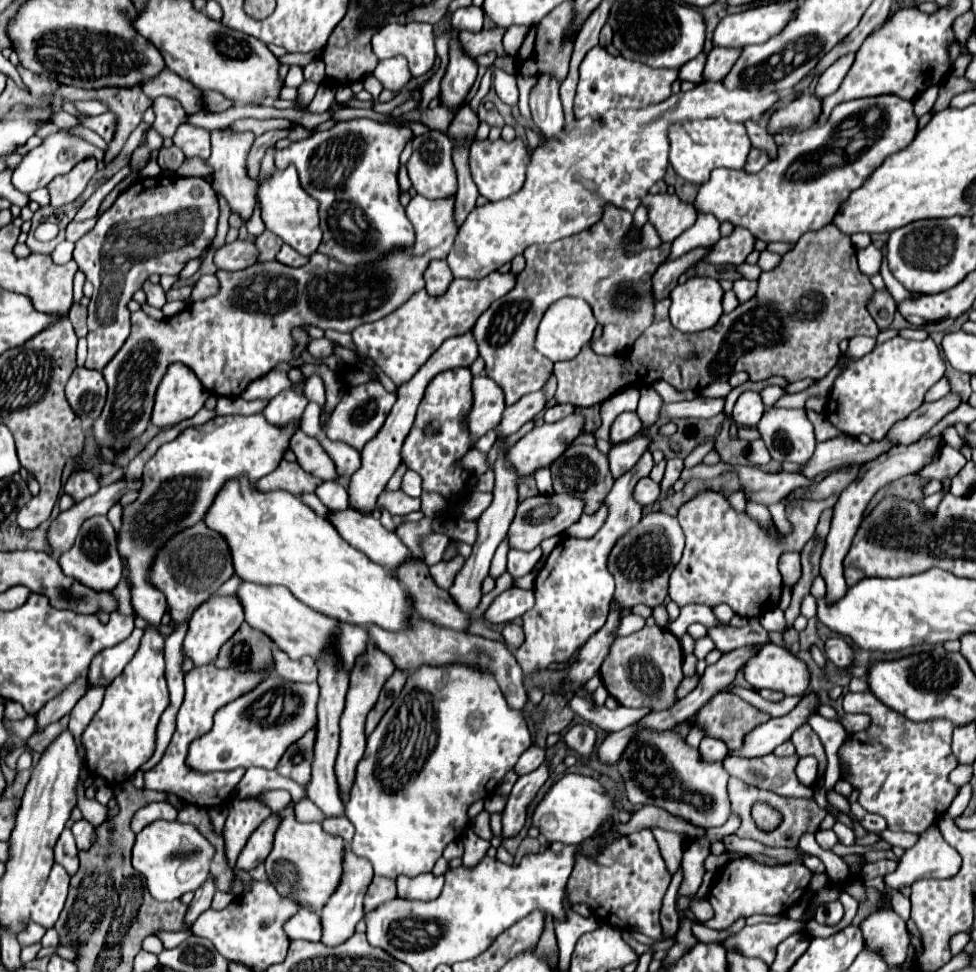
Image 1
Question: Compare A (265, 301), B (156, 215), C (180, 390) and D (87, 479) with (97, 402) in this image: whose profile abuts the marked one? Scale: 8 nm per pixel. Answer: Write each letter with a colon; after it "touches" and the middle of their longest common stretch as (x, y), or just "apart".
A: touches (106, 394)
B: touches (91, 368)
C: apart
D: apart

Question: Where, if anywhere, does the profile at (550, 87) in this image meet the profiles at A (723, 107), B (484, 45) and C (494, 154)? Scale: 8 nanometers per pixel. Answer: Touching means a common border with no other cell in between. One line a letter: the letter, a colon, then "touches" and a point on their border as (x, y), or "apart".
A: touches (557, 134)
B: apart
C: apart

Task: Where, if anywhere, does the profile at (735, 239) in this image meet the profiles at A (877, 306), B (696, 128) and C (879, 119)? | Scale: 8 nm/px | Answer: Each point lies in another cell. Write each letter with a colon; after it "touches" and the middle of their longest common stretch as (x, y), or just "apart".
A: apart
B: apart
C: touches (748, 230)

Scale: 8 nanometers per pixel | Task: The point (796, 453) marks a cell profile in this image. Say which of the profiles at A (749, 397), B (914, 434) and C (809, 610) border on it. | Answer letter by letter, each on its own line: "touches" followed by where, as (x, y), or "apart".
A: touches (761, 418)
B: apart
C: apart

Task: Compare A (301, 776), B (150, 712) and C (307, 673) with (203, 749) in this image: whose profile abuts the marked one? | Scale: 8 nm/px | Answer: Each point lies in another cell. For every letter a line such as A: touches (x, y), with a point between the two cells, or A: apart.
A: touches (291, 745)
B: apart
C: touches (292, 681)

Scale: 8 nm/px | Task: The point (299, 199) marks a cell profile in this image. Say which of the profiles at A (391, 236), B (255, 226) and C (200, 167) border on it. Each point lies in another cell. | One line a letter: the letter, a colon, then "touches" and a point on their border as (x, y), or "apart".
A: touches (310, 196)
B: touches (260, 212)
C: apart

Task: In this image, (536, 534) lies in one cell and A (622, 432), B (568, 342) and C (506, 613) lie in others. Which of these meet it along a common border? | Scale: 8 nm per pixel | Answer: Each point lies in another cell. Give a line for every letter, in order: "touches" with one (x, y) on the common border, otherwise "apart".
A: apart
B: apart
C: apart

